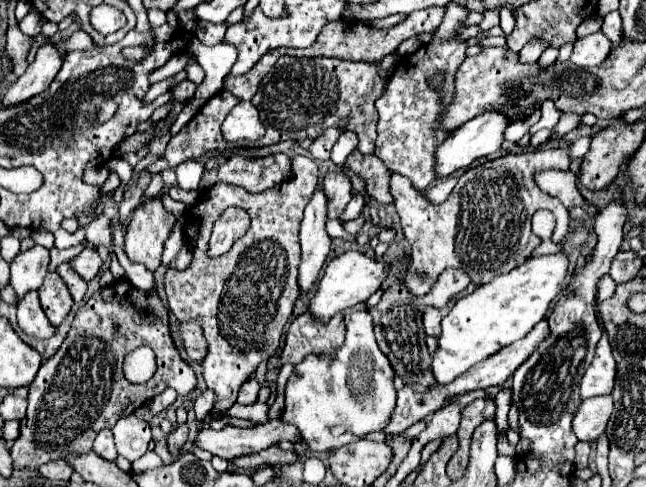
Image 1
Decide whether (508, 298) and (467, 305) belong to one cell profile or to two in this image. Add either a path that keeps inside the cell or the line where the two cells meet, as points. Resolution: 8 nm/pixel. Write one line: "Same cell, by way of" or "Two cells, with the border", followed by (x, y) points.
Same cell, by way of (487, 308)

